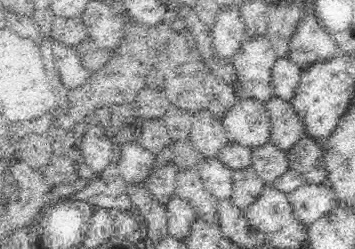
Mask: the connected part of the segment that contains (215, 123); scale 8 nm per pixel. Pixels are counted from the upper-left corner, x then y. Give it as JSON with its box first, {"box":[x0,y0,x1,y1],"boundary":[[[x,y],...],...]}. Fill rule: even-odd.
{"box":[187,110,229,158],"boundary":[[[201,110],[192,115],[191,122],[191,133],[187,137],[190,146],[205,158],[217,157],[229,142],[222,117],[215,117],[209,110]]]}

